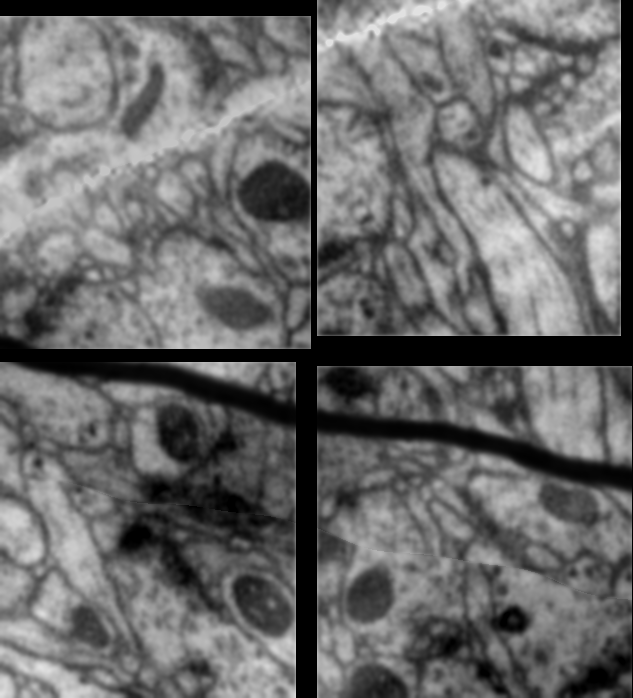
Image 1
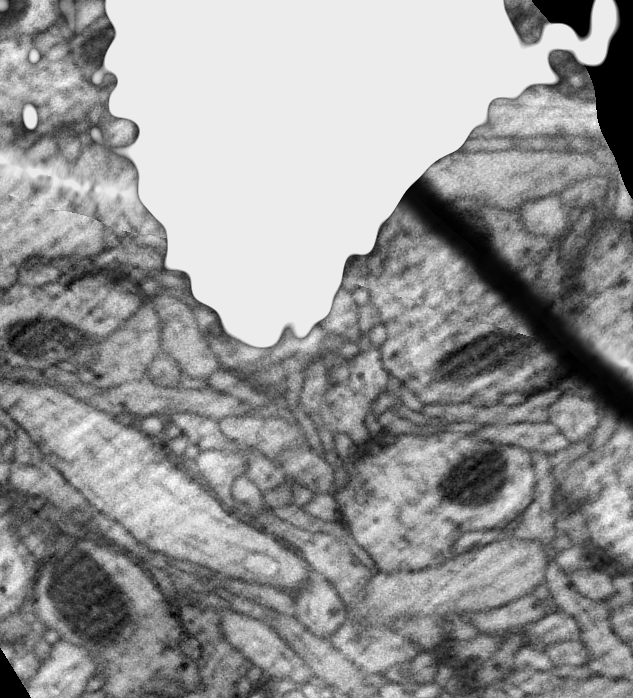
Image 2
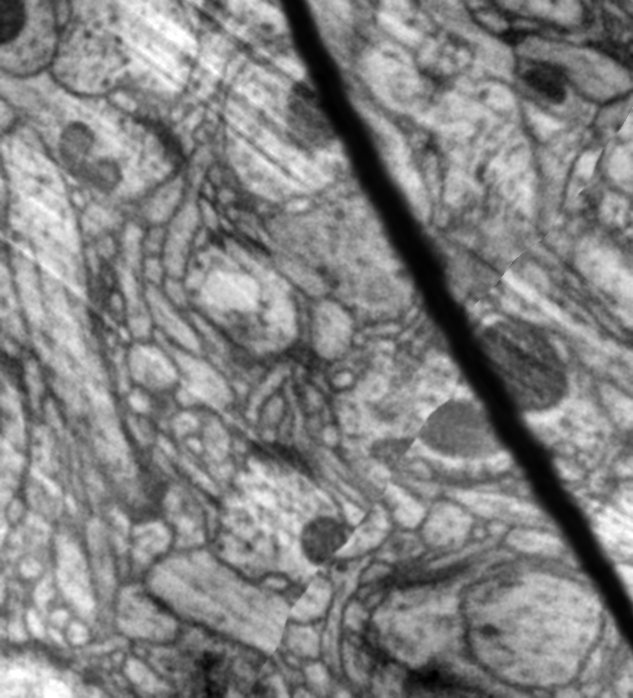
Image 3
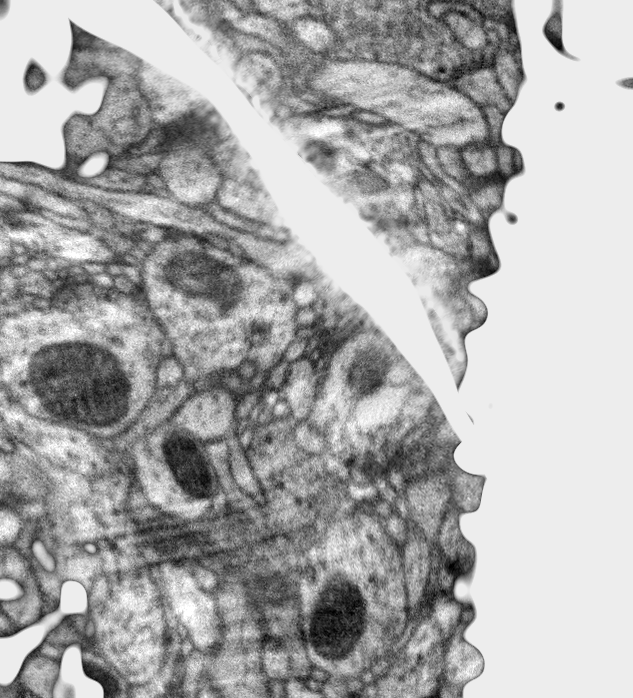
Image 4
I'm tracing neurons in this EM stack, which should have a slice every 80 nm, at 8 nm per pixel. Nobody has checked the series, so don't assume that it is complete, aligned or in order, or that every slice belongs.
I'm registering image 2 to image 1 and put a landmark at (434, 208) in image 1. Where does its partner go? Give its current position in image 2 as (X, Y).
(300, 534)

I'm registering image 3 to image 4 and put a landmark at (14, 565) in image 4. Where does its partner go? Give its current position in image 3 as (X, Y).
(620, 163)

